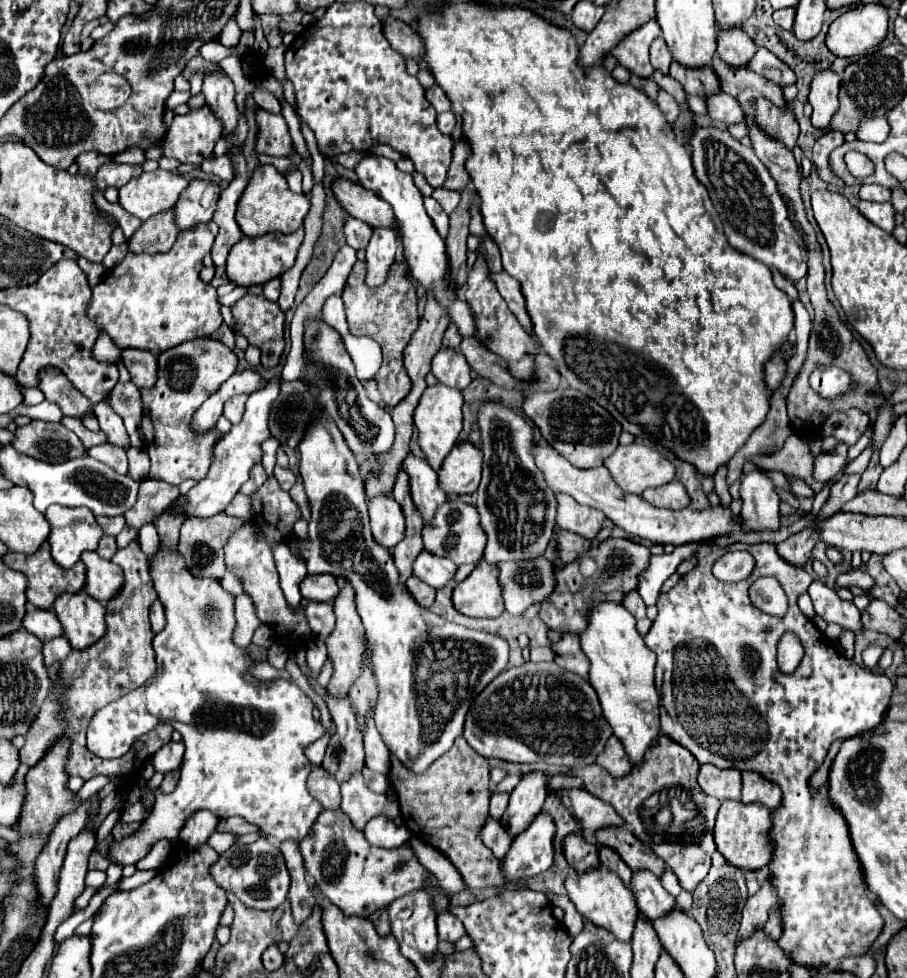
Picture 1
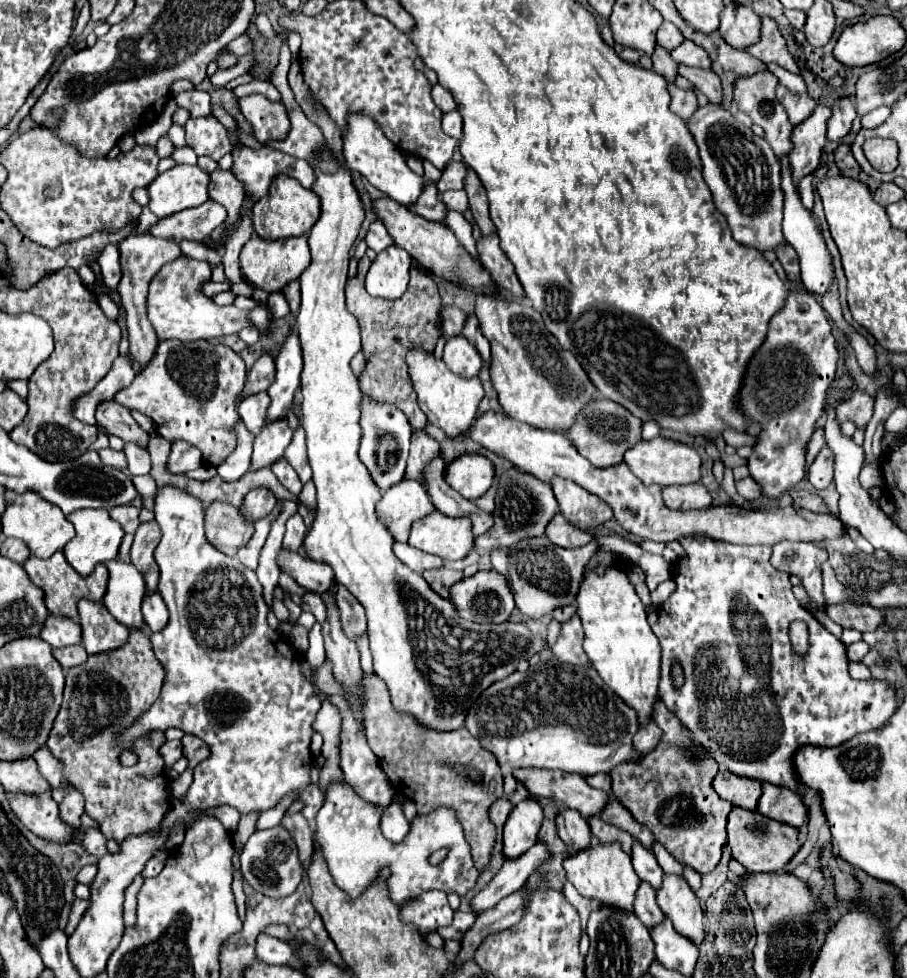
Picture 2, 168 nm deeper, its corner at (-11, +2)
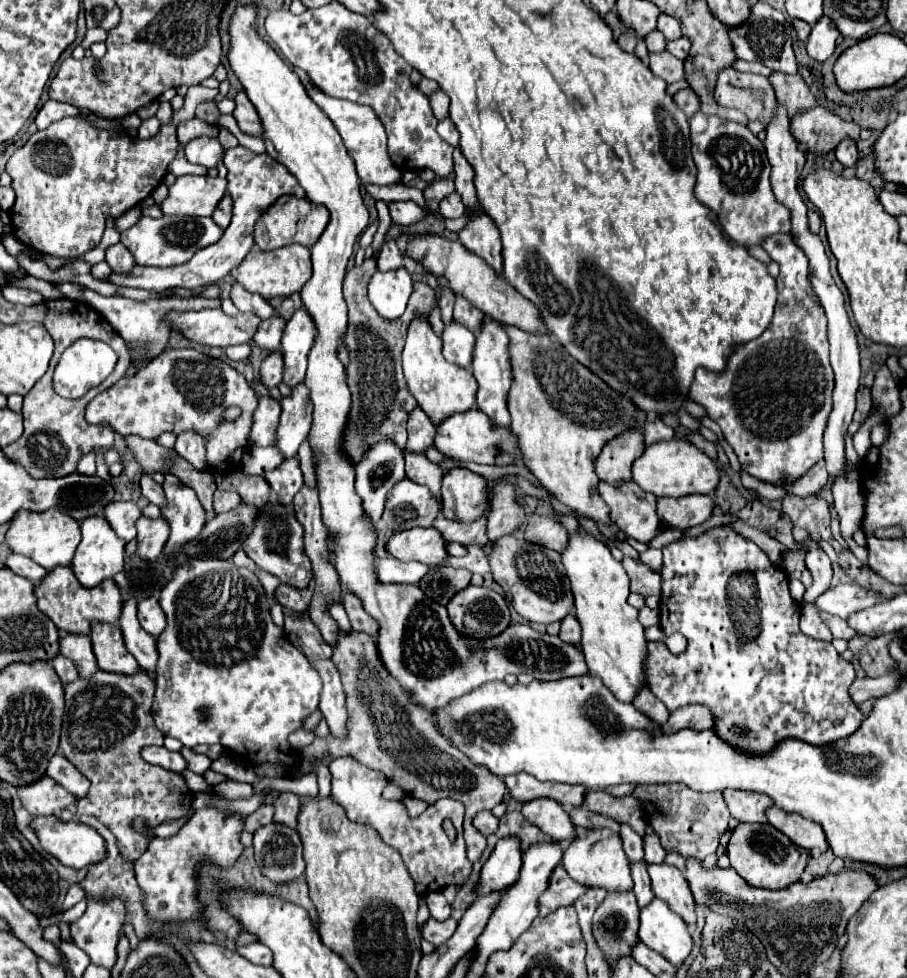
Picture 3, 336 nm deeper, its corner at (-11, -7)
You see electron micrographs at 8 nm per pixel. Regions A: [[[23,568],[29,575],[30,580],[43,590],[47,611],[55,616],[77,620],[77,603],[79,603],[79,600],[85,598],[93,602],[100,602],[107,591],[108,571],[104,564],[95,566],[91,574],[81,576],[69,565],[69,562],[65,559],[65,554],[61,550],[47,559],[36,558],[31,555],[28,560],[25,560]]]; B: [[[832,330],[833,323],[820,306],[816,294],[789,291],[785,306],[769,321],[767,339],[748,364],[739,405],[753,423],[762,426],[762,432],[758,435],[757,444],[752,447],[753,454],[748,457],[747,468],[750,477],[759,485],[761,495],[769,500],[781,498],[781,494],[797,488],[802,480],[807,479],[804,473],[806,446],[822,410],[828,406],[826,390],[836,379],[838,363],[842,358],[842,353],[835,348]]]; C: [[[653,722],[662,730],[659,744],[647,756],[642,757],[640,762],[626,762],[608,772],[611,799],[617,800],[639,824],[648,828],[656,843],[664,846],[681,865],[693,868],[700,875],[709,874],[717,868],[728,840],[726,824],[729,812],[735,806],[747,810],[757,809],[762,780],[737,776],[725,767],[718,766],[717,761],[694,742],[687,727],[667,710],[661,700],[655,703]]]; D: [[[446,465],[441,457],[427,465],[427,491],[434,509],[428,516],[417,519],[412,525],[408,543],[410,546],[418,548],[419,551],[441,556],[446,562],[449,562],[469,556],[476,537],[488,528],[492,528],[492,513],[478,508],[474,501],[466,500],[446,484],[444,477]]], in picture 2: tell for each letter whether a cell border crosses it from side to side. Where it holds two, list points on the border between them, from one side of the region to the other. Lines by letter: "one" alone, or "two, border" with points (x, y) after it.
A: one
B: one
C: two, border (720, 767), (713, 776), (711, 785), (721, 797), (734, 806)
D: two, border (434, 509), (436, 508), (449, 516), (466, 515), (472, 521), (473, 533), (476, 536)

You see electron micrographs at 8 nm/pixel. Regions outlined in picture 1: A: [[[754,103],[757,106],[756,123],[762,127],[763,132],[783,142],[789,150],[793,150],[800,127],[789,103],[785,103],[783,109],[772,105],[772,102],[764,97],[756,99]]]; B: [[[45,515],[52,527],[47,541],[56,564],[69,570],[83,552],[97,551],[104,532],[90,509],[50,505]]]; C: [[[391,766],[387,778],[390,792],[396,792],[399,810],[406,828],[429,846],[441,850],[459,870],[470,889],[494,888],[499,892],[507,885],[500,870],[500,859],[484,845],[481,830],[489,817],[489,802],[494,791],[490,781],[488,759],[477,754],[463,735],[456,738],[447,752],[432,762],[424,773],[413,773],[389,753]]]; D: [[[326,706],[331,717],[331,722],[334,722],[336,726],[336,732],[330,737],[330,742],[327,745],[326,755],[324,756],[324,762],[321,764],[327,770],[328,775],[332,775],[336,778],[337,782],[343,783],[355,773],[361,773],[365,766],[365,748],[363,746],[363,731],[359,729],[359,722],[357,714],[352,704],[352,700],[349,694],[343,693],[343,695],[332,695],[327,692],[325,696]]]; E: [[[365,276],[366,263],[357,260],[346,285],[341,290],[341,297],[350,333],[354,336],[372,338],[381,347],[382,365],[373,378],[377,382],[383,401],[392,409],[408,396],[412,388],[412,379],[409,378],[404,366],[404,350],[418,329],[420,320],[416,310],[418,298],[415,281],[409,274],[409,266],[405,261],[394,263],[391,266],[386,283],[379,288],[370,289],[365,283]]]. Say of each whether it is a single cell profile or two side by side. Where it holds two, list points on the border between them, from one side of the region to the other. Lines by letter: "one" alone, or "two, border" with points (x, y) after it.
A: one
B: one
C: one
D: one
E: one

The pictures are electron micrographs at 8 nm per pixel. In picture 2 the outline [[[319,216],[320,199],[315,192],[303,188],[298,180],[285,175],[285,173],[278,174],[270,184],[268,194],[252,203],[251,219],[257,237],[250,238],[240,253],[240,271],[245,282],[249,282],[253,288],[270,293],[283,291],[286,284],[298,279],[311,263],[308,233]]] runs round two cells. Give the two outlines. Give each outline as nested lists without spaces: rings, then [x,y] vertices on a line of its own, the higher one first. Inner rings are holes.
[[[285,173],[278,174],[274,180],[272,180],[267,195],[263,195],[263,198],[252,203],[251,219],[254,226],[254,232],[263,239],[280,240],[283,238],[290,238],[308,234],[311,228],[317,222],[320,216],[320,199],[315,195],[315,192],[303,188],[301,183],[291,176],[285,175]]]
[[[308,234],[283,238],[280,240],[263,239],[259,235],[245,243],[240,253],[240,271],[245,282],[253,288],[267,293],[283,291],[289,282],[298,279],[311,263]]]

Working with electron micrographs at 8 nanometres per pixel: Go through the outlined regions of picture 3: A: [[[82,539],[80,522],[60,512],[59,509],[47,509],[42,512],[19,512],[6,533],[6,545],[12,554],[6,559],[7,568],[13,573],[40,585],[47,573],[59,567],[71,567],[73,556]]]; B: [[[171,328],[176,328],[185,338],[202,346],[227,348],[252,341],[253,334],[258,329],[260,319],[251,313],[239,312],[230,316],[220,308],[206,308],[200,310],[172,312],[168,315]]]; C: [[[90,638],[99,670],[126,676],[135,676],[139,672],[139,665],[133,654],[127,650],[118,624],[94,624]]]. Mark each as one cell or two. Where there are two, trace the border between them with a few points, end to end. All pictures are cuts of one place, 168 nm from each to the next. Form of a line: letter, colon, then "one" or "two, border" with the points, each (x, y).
A: two, border (12, 553), (28, 556), (48, 571)
B: one
C: one

